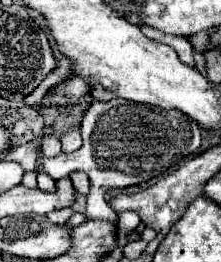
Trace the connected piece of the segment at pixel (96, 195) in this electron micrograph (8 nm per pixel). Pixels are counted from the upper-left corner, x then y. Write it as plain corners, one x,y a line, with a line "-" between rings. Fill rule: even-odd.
125,99
103,101
101,105
91,105
81,123
83,147
75,153
61,153
57,157
43,157
37,167
43,167
53,179
67,177
71,171
85,171
91,181
91,191
87,199
87,219
109,219
117,221
117,213
105,203
105,193
109,189
125,189
131,185
141,185
167,169
177,161
197,153
201,147
201,129
185,113
177,109
159,109
153,105
131,103

